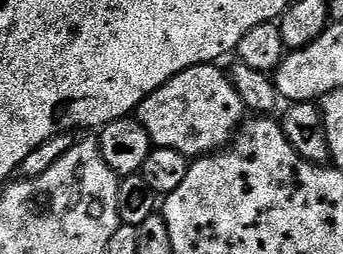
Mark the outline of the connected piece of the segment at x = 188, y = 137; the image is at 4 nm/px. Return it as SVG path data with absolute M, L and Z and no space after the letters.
M199 64L170 78L136 108L135 119L150 134L158 148L178 150L189 158L215 154L228 147L246 119L246 109L238 90L234 90L229 73L216 64Z

